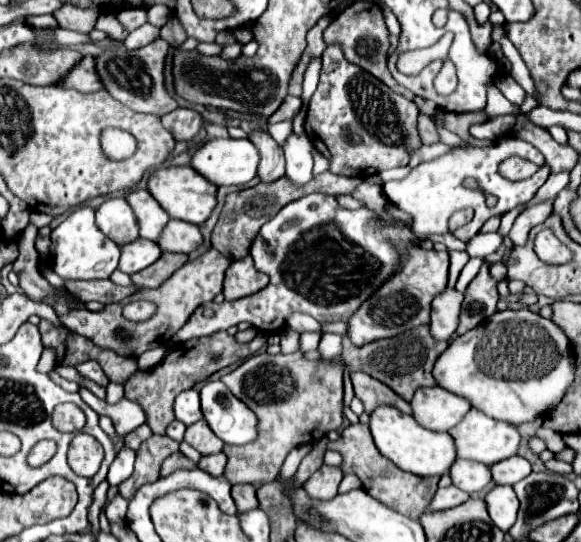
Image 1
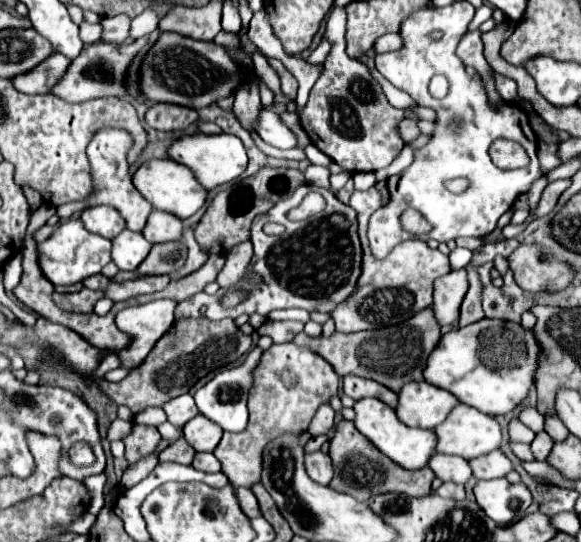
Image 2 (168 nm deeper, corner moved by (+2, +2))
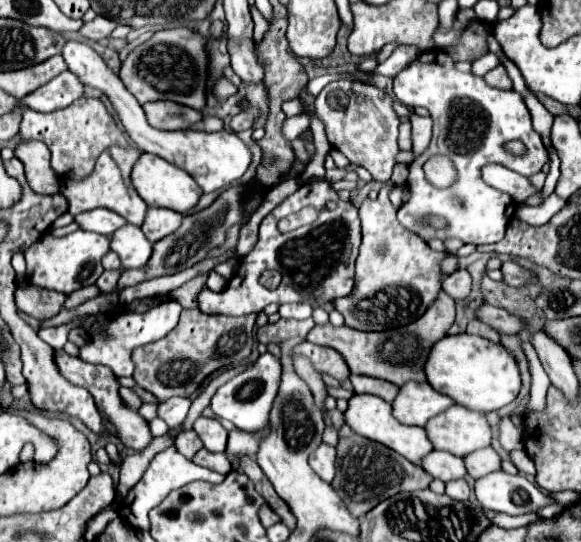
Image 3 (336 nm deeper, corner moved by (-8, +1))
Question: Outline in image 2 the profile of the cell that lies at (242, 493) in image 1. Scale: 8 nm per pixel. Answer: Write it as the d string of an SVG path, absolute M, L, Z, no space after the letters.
M238 487L234 489L236 497L238 497L238 503L240 503L240 509L244 511L246 517L254 519L254 517L260 517L260 509L258 509L258 501L254 497L254 493L248 489L248 487Z

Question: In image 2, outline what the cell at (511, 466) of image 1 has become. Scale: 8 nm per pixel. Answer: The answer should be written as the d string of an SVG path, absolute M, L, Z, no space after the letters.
M502 451L488 453L486 457L476 457L474 461L470 461L470 467L472 467L476 479L506 477L514 469L512 461Z

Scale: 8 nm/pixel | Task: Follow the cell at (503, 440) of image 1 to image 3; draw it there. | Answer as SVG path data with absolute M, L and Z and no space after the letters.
M454 404L440 412L424 426L428 440L436 450L446 450L454 456L466 456L474 450L490 446L492 432L482 412L472 412Z

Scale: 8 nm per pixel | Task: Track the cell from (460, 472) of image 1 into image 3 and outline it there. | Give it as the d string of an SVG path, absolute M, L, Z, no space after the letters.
M432 450L430 454L426 454L422 458L422 468L432 476L432 478L440 478L442 482L448 480L458 480L466 476L464 470L464 460L448 454L448 452L440 452L440 450Z

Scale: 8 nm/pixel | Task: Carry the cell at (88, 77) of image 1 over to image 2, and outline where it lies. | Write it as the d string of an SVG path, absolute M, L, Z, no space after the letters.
M54 53L46 61L42 61L42 65L38 65L34 71L24 73L22 77L16 77L14 85L18 91L30 93L30 95L50 93L54 89L54 85L60 83L60 79L68 71L70 63L72 63L72 59L64 57L62 53Z

